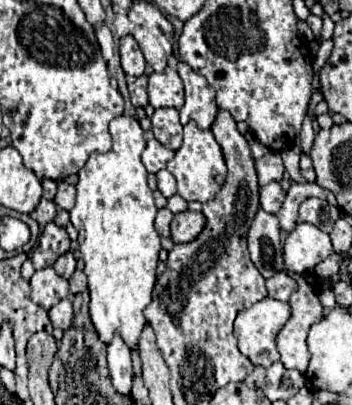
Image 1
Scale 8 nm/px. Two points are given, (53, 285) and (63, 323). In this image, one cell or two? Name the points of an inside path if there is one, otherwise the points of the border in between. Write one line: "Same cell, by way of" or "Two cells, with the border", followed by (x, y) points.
Two cells, with the border (48, 310), (51, 309), (51, 307), (58, 305), (63, 299), (71, 298)

